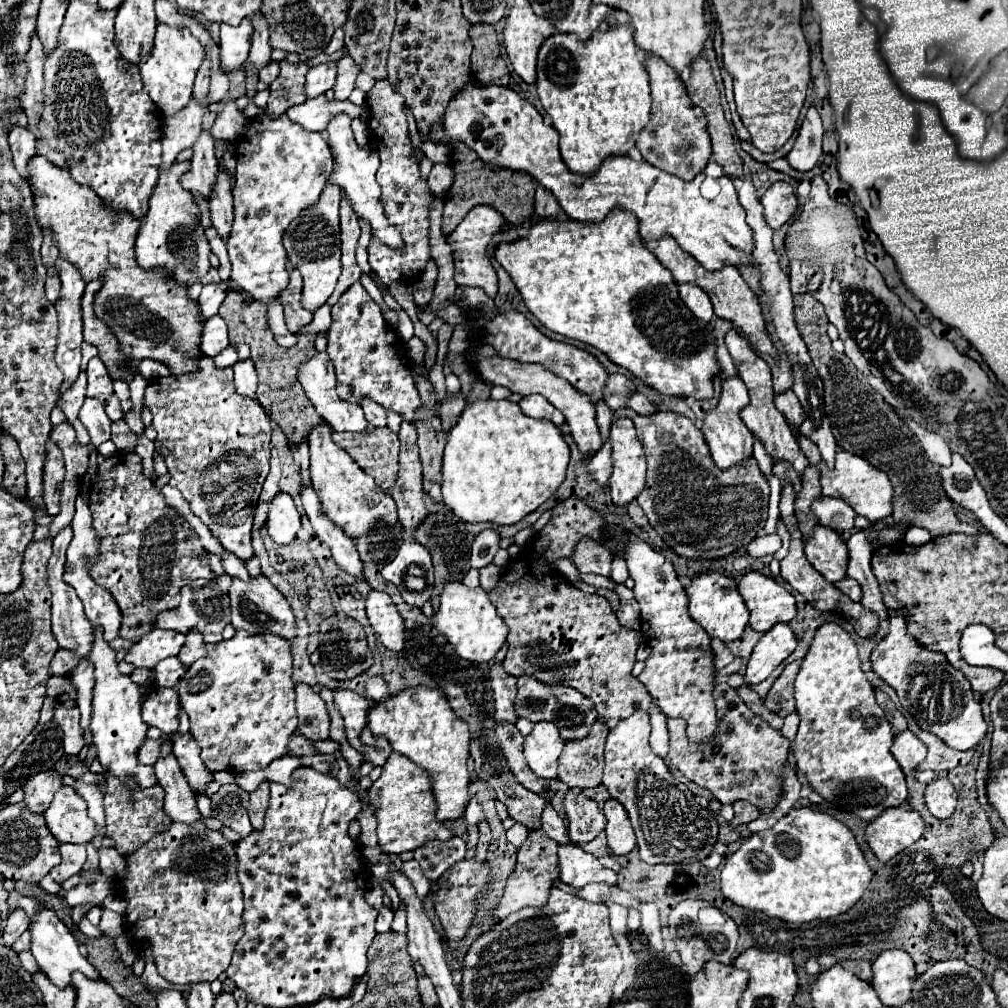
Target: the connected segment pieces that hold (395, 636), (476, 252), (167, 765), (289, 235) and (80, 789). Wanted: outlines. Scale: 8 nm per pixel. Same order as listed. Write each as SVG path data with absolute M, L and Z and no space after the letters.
M371 591L365 599L365 611L367 619L373 627L373 631L379 635L381 643L387 649L401 651L403 649L403 639L405 639L405 627L403 619L397 613L395 603L387 593L381 591Z
M477 205L473 207L463 221L447 235L447 243L453 249L453 261L455 261L455 283L457 285L469 285L469 287L481 287L489 297L495 297L497 293L497 273L489 261L487 245L491 241L491 235L495 235L505 225L503 215L495 211L489 205Z
M173 753L161 757L155 763L155 775L159 785L165 789L165 813L173 823L191 825L201 819L195 805L195 793L187 783Z
M325 185L319 195L319 201L311 207L305 207L301 215L291 221L283 235L283 245L287 251L289 261L295 269L303 275L303 291L301 291L301 305L307 311L315 311L325 305L327 297L333 293L335 283L341 273L341 251L339 251L339 201L341 201L341 187L339 185Z
M75 779L73 783L73 789L87 801L87 807L89 807L89 817L95 821L95 827L97 827L97 833L95 833L95 839L101 839L103 841L103 829L105 829L105 815L103 815L103 793L95 787L95 785L89 785L81 779Z

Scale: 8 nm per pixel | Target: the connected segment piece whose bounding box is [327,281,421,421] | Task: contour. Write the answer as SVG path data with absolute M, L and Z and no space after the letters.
M361 281L353 283L353 287L349 287L341 295L341 299L331 307L331 327L327 329L327 355L335 365L337 393L341 399L359 401L361 397L367 395L373 401L377 401L379 405L383 405L385 409L397 411L403 415L403 419L413 421L413 413L417 407L421 407L421 399L415 389L415 381L411 375L411 365L407 361L407 355L403 355L405 349L407 349L405 343L399 341L397 331L391 325L387 325L387 321L383 319L381 307L369 297L369 293L361 285Z

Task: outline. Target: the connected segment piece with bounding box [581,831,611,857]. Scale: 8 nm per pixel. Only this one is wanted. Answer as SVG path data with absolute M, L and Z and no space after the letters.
M599 831L599 835L595 837L595 841L589 841L589 843L583 843L581 845L587 853L591 853L591 855L595 855L595 857L607 857L611 851L609 851L609 847L607 847L607 837L605 837L605 833L603 831Z

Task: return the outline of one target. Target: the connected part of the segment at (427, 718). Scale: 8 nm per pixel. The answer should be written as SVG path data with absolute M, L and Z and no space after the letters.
M429 687L405 689L391 699L377 703L369 713L367 725L375 737L385 737L393 751L399 751L427 771L437 803L437 819L441 823L463 817L469 803L469 731L455 711L451 711L451 705L441 691Z

